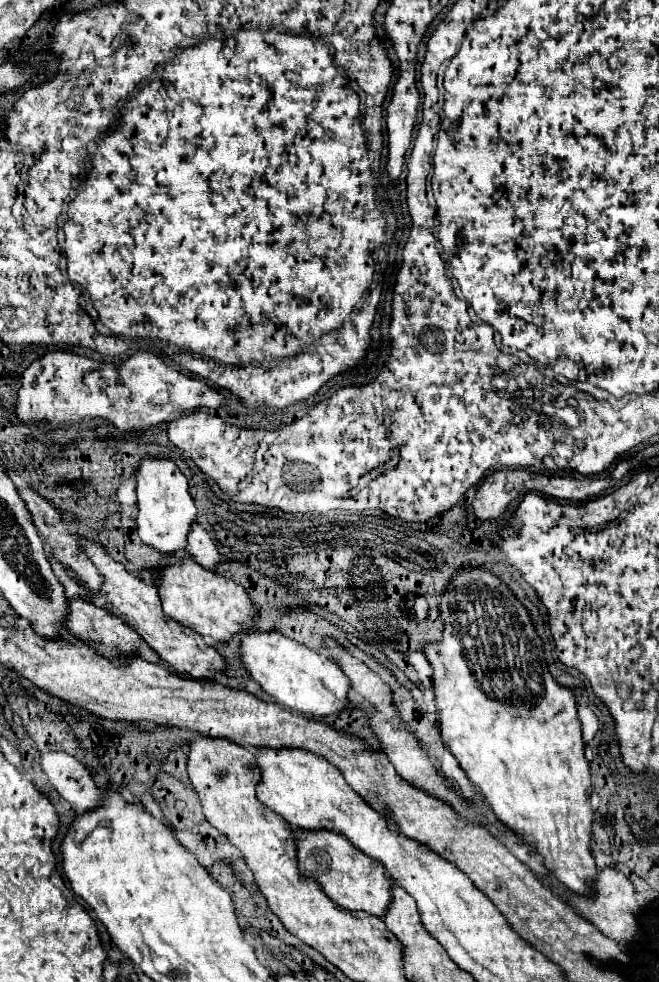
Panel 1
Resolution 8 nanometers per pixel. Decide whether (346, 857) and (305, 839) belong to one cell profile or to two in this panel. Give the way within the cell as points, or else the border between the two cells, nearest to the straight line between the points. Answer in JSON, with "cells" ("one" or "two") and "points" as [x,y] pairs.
{"cells":"one","points":[[330,837]]}

